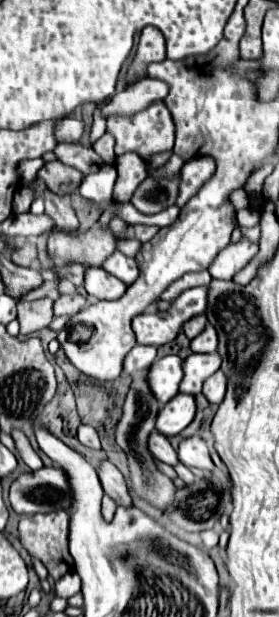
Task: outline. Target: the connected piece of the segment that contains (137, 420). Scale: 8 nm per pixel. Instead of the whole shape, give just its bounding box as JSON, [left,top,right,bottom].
[116,371,176,509]

